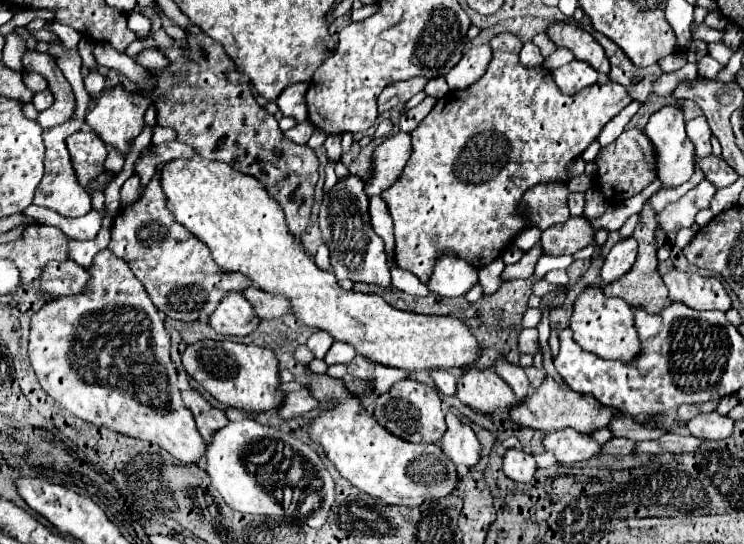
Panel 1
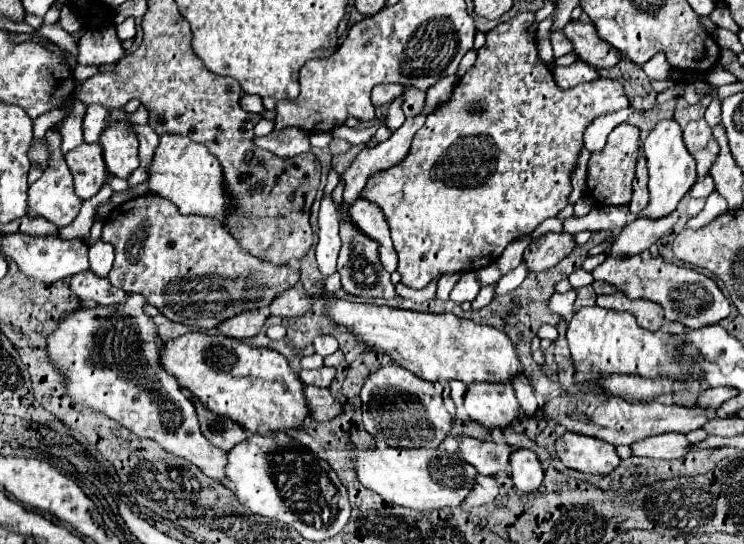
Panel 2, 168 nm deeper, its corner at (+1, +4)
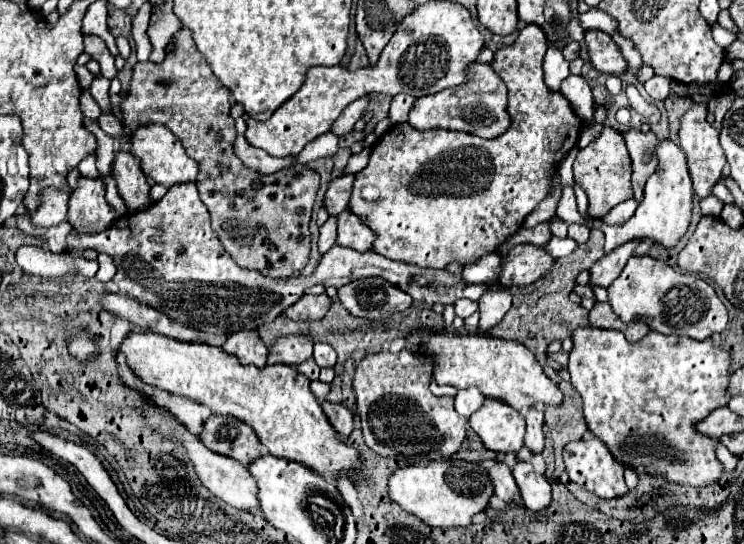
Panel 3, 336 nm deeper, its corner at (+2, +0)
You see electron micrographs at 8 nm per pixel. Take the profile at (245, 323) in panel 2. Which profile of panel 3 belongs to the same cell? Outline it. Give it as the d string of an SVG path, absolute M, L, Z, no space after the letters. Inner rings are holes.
M238 331L228 335L226 343L222 345L222 349L226 353L232 353L240 359L242 365L256 365L256 367L264 367L266 365L266 347L262 343L262 339L258 337L258 331Z

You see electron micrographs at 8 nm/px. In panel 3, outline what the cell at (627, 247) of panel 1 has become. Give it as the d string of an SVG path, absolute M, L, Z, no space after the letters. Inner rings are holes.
M630 257L624 271L608 287L608 301L622 321L654 321L652 329L664 335L686 335L702 341L712 333L722 333L728 325L728 311L712 285L678 273L666 261L654 257Z

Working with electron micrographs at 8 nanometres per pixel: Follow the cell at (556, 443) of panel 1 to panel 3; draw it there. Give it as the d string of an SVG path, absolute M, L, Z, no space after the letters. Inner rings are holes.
M600 439L570 441L564 447L564 463L566 463L566 471L568 471L570 479L598 497L612 499L612 497L624 495L628 491L628 487L624 483L624 467L612 457L610 449Z

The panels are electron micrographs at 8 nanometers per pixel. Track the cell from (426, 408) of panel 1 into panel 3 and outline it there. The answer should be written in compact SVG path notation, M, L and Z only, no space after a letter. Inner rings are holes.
M402 349L400 353L380 351L366 355L354 373L354 391L356 391L356 405L358 415L362 421L362 433L366 445L384 457L394 457L398 463L410 463L410 465L424 465L434 459L446 459L452 453L456 453L466 437L466 417L460 417L454 409L452 397L436 397L430 393L430 377L432 375L432 359L430 357L418 357L418 353L412 353L408 349Z

